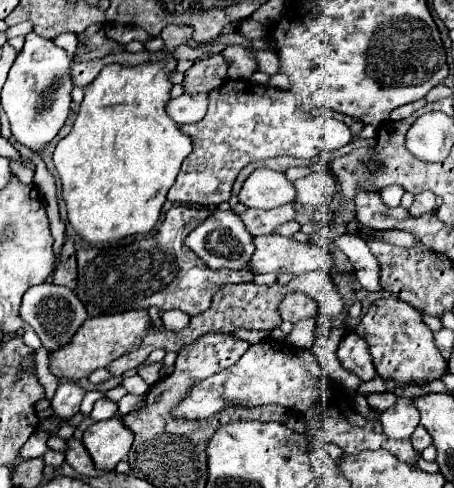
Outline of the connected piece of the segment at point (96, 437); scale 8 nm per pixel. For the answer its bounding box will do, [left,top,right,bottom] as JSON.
[82,416,134,472]

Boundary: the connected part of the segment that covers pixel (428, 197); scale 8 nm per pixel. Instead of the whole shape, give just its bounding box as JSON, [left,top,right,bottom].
[410,192,436,212]

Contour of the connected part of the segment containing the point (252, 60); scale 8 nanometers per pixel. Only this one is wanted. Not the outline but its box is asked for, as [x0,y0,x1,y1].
[222,46,258,80]

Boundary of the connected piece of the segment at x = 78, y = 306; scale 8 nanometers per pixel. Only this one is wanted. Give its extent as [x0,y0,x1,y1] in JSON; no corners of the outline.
[20,284,88,348]

